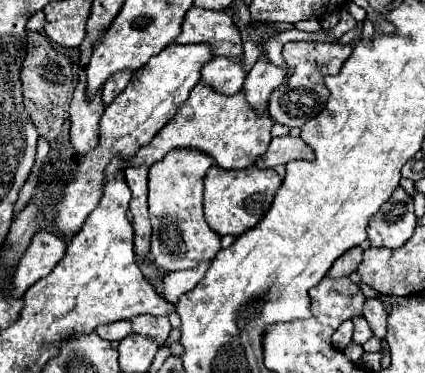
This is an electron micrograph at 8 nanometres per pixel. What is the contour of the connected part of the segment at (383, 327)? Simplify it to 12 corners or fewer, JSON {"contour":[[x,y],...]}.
{"contour":[[379,300],[363,304],[363,316],[373,334],[387,334],[387,310]]}

